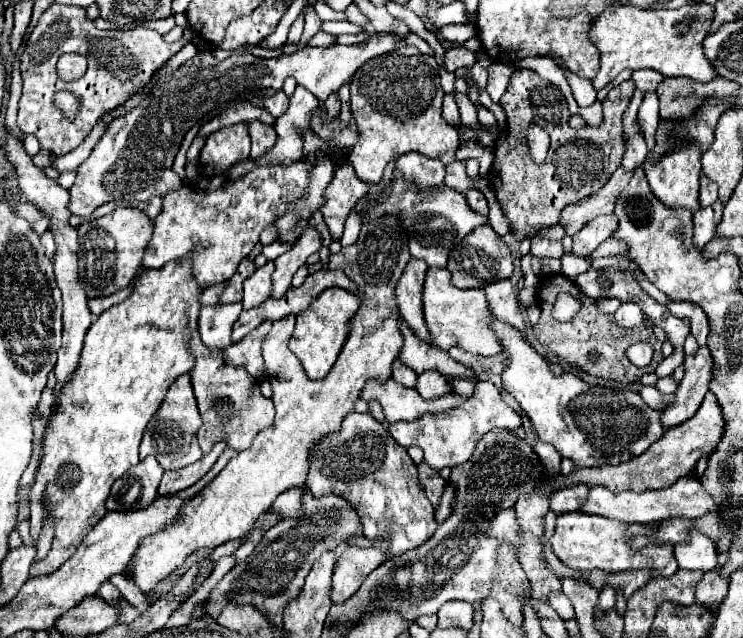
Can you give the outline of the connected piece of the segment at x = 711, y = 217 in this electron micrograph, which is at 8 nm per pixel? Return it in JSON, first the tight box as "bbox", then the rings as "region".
{"bbox":[693,200,723,248],"region":[[[717,200],[715,204],[701,208],[693,214],[693,236],[695,236],[697,248],[703,248],[703,244],[713,240],[715,226],[721,220],[721,210],[723,210],[723,204],[721,204],[721,200]]]}

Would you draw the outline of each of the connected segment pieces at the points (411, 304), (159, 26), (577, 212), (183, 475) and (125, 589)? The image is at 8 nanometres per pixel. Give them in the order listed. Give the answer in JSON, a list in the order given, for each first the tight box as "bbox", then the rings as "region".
[{"bbox":[397,258,431,344],"region":[[[413,258],[403,276],[397,282],[397,302],[401,316],[411,328],[415,328],[415,336],[423,336],[425,342],[431,344],[431,336],[427,336],[427,322],[423,320],[423,276],[427,274],[427,264],[423,260]]]},{"bbox":[140,16,175,34],"region":[[[171,16],[171,18],[167,18],[167,20],[143,22],[140,25],[155,30],[155,32],[159,32],[159,34],[167,34],[169,30],[173,30],[173,26],[175,26],[175,18]]]},{"bbox":[561,168,631,236],"region":[[[617,168],[599,192],[593,192],[591,196],[587,196],[575,204],[569,204],[561,212],[561,226],[565,228],[565,232],[569,236],[573,236],[575,232],[579,232],[583,228],[583,224],[593,220],[595,216],[611,214],[615,200],[619,198],[619,194],[623,192],[623,188],[627,186],[629,180],[631,180],[631,172]]]},{"bbox":[159,440,227,496],"region":[[[225,440],[217,442],[213,446],[213,450],[209,454],[205,454],[201,460],[197,460],[195,464],[189,464],[187,468],[181,468],[181,470],[165,472],[165,476],[161,478],[161,484],[159,484],[159,496],[175,494],[175,492],[179,492],[183,488],[189,488],[191,484],[199,482],[211,470],[211,466],[217,462],[217,458],[225,450],[225,446],[227,446]]]},{"bbox":[108,574,148,612],"region":[[[122,574],[111,576],[108,581],[119,588],[128,603],[135,606],[140,612],[144,612],[147,609],[148,601],[146,600],[145,602],[144,595],[132,581],[129,582]]]}]

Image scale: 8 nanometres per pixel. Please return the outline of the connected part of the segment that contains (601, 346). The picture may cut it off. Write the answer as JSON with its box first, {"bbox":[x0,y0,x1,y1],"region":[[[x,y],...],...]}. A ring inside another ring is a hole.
{"bbox":[533,274,663,384],"region":[[[561,274],[545,276],[541,280],[541,286],[539,286],[539,306],[541,306],[541,318],[539,318],[537,326],[533,328],[537,340],[541,344],[545,344],[549,352],[553,352],[555,356],[563,358],[565,362],[569,362],[573,366],[579,366],[587,374],[593,374],[593,376],[599,376],[599,378],[605,378],[605,380],[619,380],[619,382],[627,384],[627,382],[637,382],[647,372],[655,372],[657,364],[663,360],[661,340],[653,334],[651,328],[621,328],[621,326],[617,326],[613,316],[599,312],[595,308],[595,304],[593,304],[593,298],[585,296],[577,288],[575,282],[571,282],[569,278],[565,278]],[[561,292],[567,292],[567,294],[575,296],[581,302],[581,308],[579,308],[577,316],[571,318],[569,322],[559,322],[559,320],[555,320],[551,316],[551,308],[553,308],[555,300],[557,300],[557,296]],[[635,342],[647,342],[647,344],[653,346],[655,354],[653,354],[651,364],[639,368],[633,362],[629,362],[629,358],[625,356],[625,350],[631,344],[635,344]]]}

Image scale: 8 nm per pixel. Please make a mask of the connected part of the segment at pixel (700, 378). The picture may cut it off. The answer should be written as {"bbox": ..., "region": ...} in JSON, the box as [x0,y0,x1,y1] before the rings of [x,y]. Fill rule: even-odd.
{"bbox":[661,346,713,428],"region":[[[701,346],[697,354],[685,356],[685,376],[677,388],[677,400],[661,414],[665,428],[683,424],[701,406],[713,378],[713,356],[707,346]]]}

